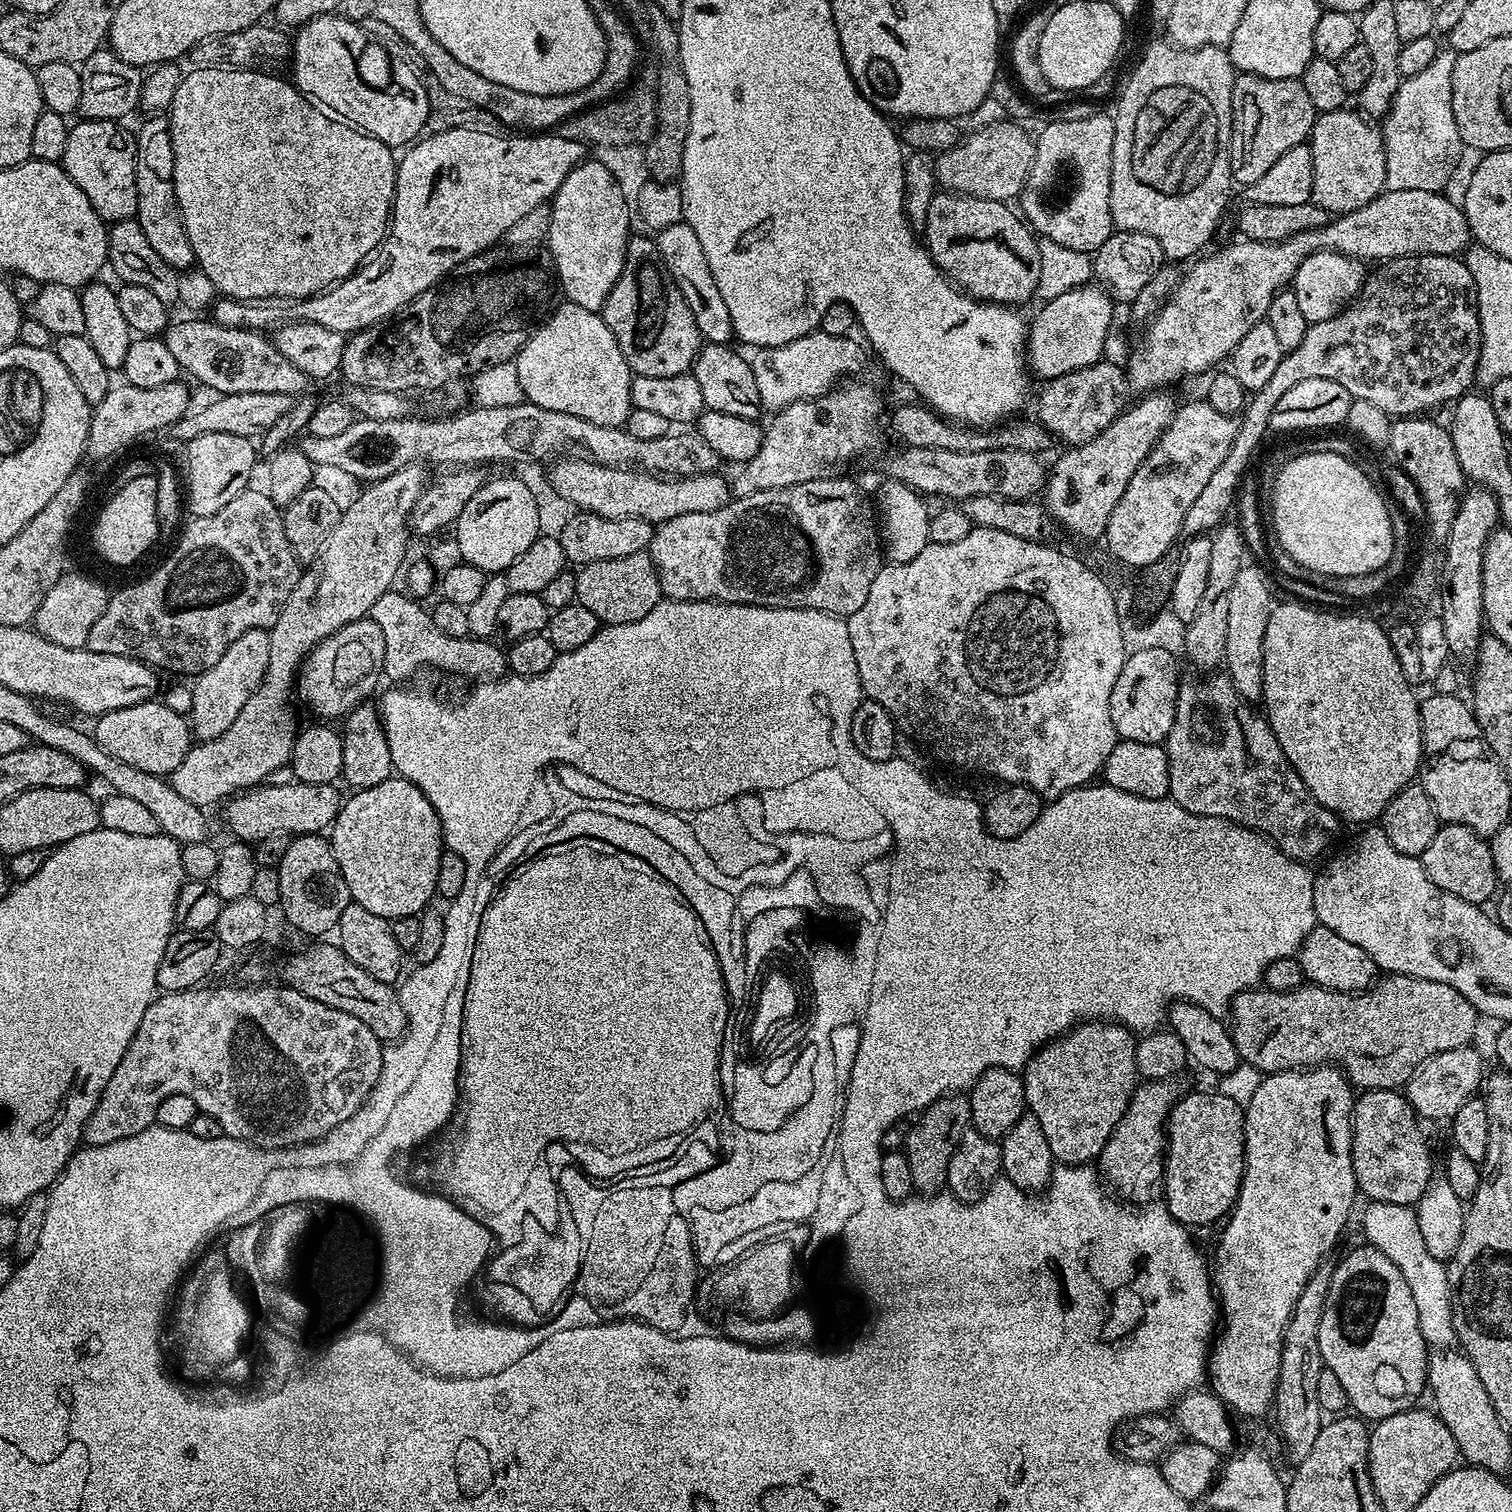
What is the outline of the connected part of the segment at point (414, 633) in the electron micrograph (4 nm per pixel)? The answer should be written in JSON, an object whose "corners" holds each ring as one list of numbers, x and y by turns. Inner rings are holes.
{"corners":[[393,590,382,594,378,602,374,602,370,618,382,630,382,643,386,645,384,655,383,675,392,679,392,682,408,682,415,672,423,668,437,668,440,672,453,672,456,676,476,676,475,678,500,678,508,672,508,658,503,647,492,644,491,639,477,638,473,635,466,638,450,638,450,634,442,634,438,626,434,626,434,618,427,607,423,608,416,600,403,596,399,590]]}

